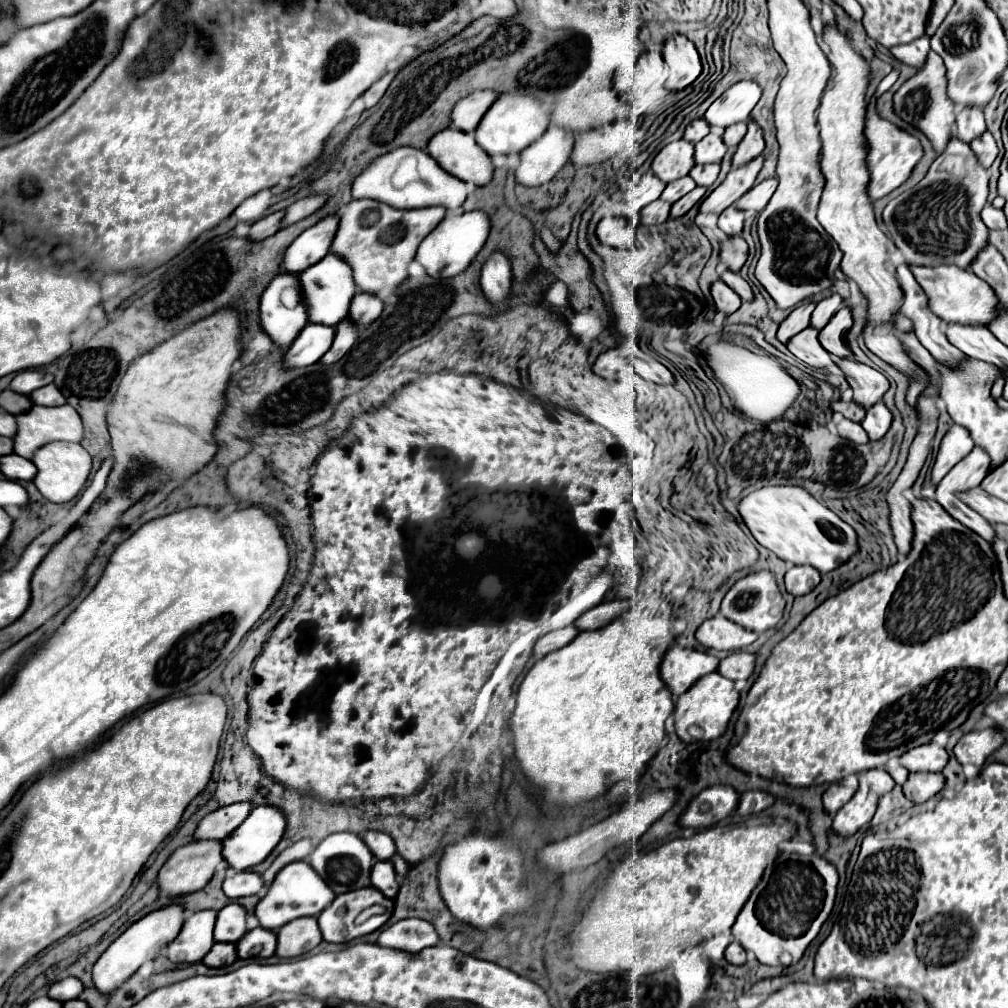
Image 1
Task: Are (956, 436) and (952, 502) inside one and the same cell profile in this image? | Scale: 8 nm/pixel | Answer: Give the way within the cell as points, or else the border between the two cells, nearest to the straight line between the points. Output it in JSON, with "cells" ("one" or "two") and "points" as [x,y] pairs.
{"cells":"two","points":[[936,485],[943,481],[943,478],[953,469],[955,464],[958,464],[973,451],[974,445]]}

